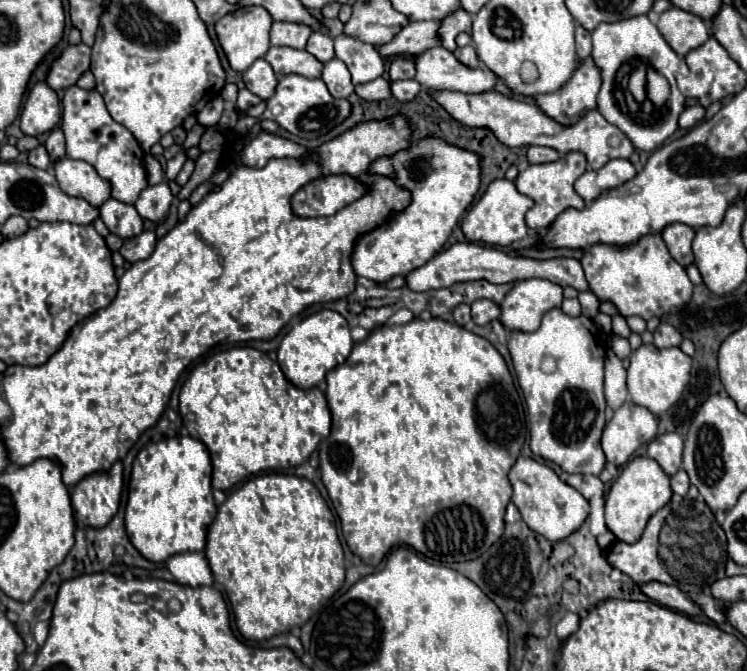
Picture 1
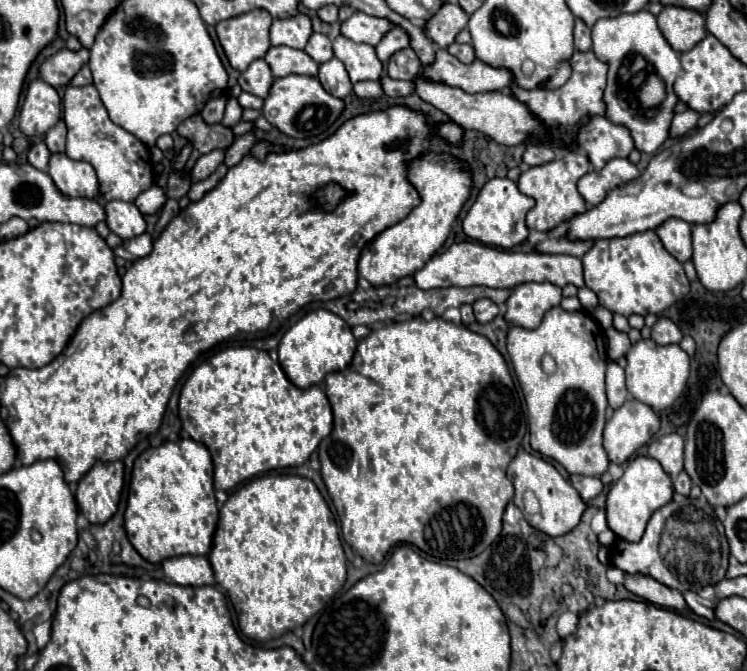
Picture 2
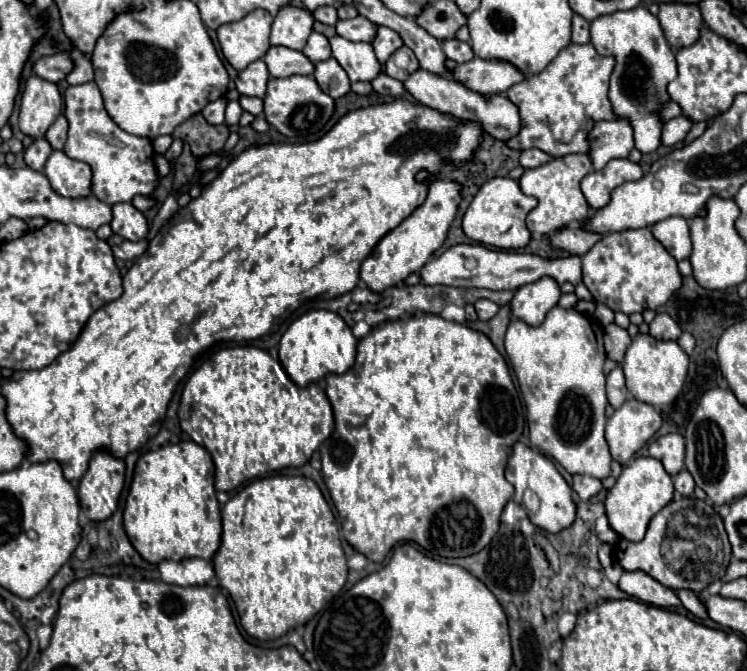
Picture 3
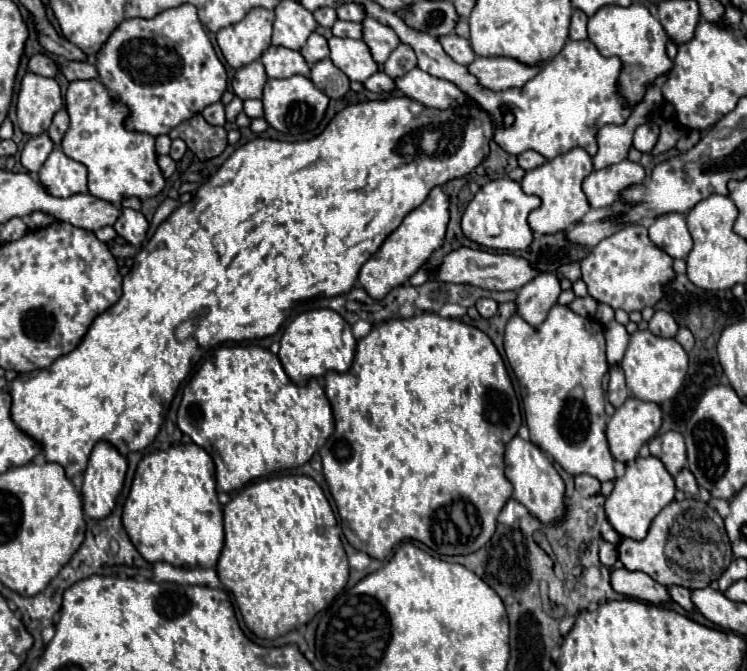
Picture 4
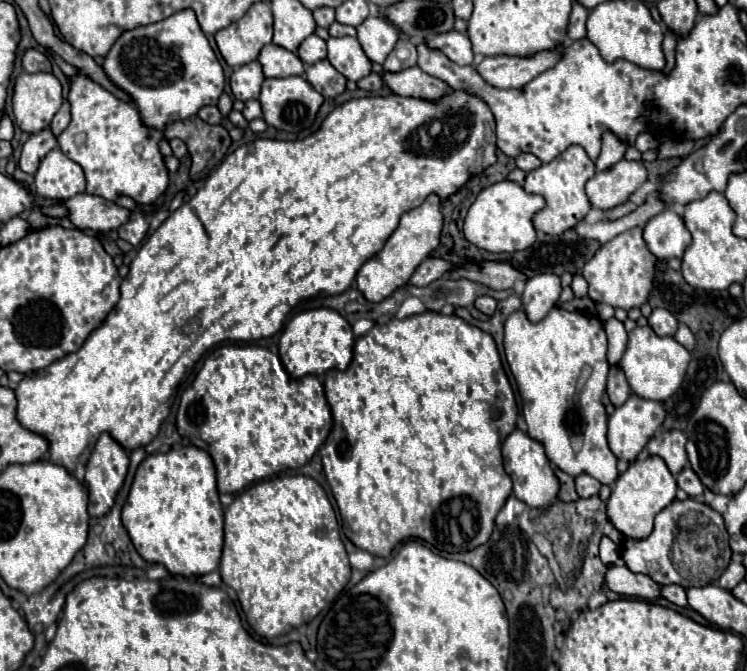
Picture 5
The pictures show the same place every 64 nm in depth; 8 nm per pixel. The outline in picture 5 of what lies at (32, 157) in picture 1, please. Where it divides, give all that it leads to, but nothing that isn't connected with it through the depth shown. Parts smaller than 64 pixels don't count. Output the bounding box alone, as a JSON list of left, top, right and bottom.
[18,128,56,174]

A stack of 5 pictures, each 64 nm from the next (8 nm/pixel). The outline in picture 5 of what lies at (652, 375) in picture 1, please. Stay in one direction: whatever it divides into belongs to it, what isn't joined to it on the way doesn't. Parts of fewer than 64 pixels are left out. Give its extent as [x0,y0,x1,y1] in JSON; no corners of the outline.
[620,326,690,402]

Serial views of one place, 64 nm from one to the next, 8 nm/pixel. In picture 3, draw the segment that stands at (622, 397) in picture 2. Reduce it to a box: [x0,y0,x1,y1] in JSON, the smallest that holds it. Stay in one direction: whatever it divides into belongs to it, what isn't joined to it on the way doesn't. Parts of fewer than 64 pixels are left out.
[606,366,628,408]

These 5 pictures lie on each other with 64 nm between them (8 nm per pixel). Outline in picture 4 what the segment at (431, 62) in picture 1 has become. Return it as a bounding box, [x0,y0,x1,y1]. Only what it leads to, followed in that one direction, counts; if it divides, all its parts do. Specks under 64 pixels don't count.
[468,56,542,90]

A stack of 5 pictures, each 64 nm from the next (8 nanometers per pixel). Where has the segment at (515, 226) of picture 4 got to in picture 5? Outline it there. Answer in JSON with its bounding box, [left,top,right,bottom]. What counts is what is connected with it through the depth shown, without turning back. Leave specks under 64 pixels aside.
[464,180,546,252]

